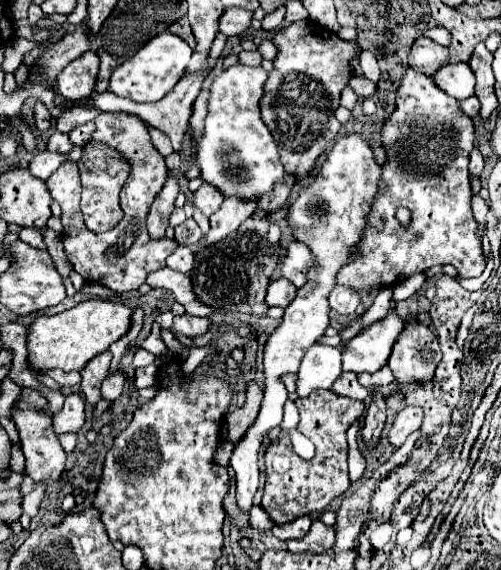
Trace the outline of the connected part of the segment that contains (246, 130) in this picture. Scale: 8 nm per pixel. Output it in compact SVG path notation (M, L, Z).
M235 64L221 72L221 80L213 80L211 84L205 132L193 142L195 144L193 148L195 148L195 164L201 170L201 180L209 182L211 186L217 186L217 190L221 190L225 198L261 198L269 194L275 188L275 184L285 178L273 136L263 124L259 114L259 100L263 96L263 84L267 76L269 74L261 66Z

